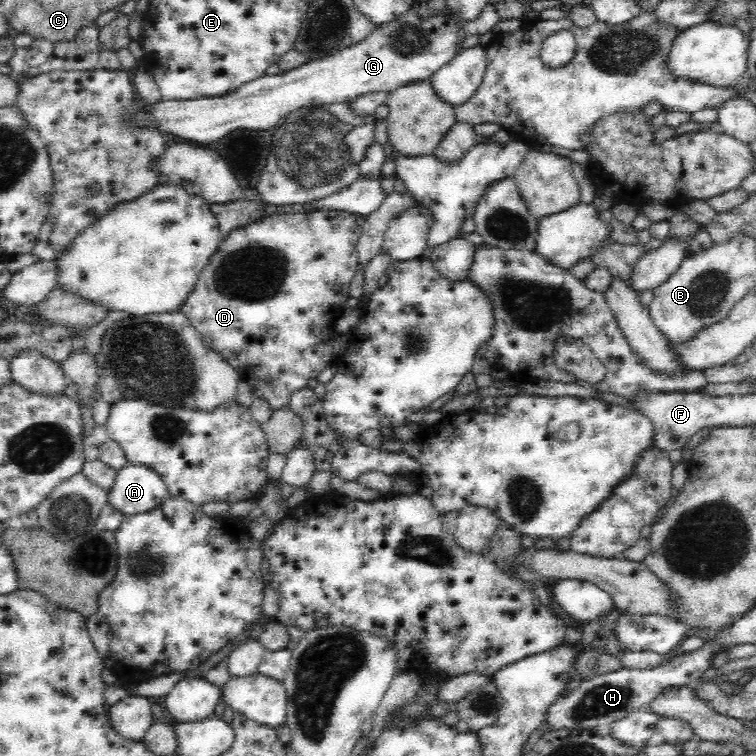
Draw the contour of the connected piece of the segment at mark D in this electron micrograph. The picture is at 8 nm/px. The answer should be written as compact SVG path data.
M300 210L296 214L276 214L276 216L263 217L256 222L246 224L246 226L240 226L240 228L229 232L228 236L220 238L214 254L210 256L208 264L199 274L194 290L180 308L180 312L186 315L192 329L197 330L205 344L220 354L228 364L231 364L238 371L240 380L248 382L252 386L254 389L253 396L268 401L272 410L284 408L293 392L306 387L312 378L317 378L322 369L333 364L335 359L332 353L333 339L331 338L334 332L333 324L343 312L342 304L349 300L348 288L350 288L350 282L352 282L359 264L356 245L364 221L365 217L343 210Z

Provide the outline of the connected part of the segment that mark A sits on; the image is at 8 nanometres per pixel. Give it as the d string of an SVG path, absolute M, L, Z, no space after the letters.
M130 463L117 471L114 485L107 492L108 504L124 516L154 510L167 494L162 477L149 467Z

